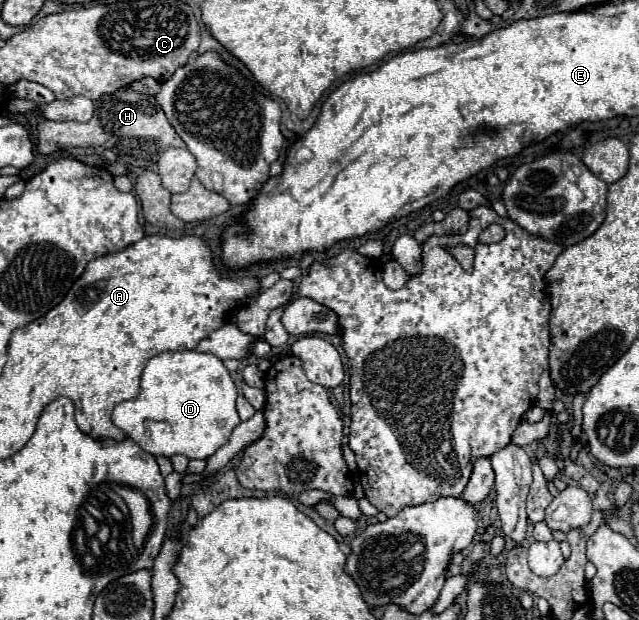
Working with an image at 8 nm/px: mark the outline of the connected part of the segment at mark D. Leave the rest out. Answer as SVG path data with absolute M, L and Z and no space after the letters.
M183 350L183 352L163 352L155 358L151 358L141 374L141 392L135 400L121 402L113 410L113 424L121 428L135 444L141 446L141 450L153 454L153 456L175 456L183 454L187 458L209 458L217 448L221 448L227 440L233 428L241 422L235 410L235 398L237 390L235 384L223 366L223 362L213 354L199 354L195 350Z

